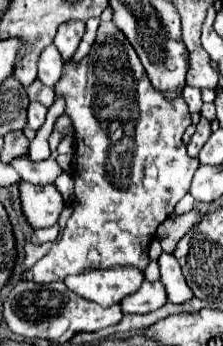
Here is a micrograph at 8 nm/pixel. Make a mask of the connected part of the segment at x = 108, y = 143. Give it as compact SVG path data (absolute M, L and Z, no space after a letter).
M112 21L100 23L90 53L76 65L66 63L66 71L54 89L56 95L66 99L66 113L76 129L73 213L60 239L24 273L24 279L52 283L62 281L66 275L114 265L132 265L144 271L148 265L148 245L156 235L156 227L170 217L174 205L188 193L190 181L200 165L198 159L188 155L182 143L182 135L190 125L190 111L182 97L168 103L154 91L134 47Z

